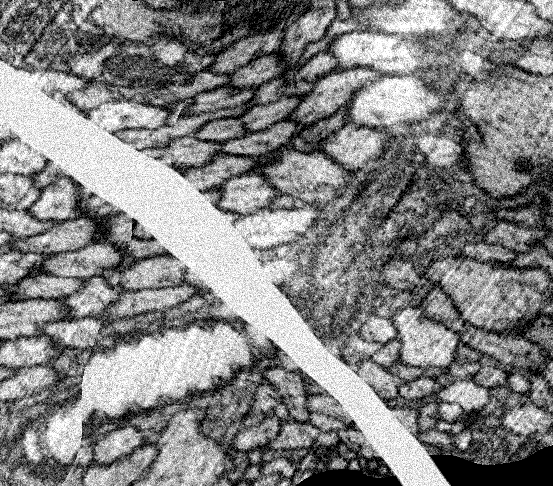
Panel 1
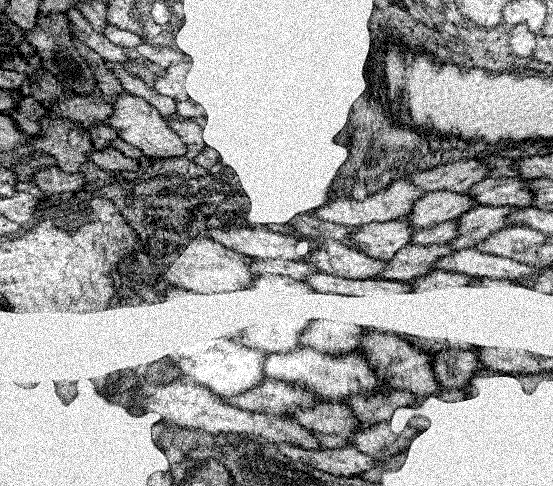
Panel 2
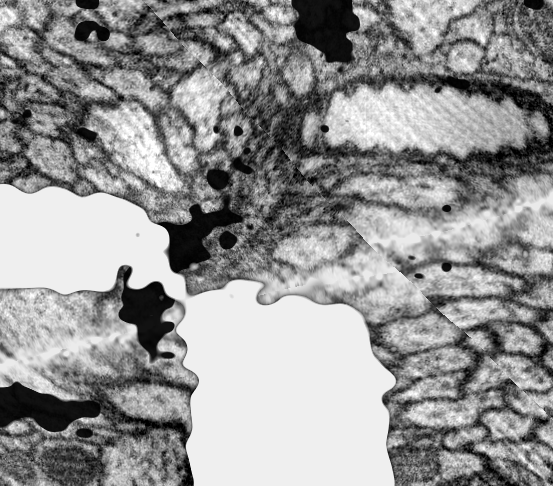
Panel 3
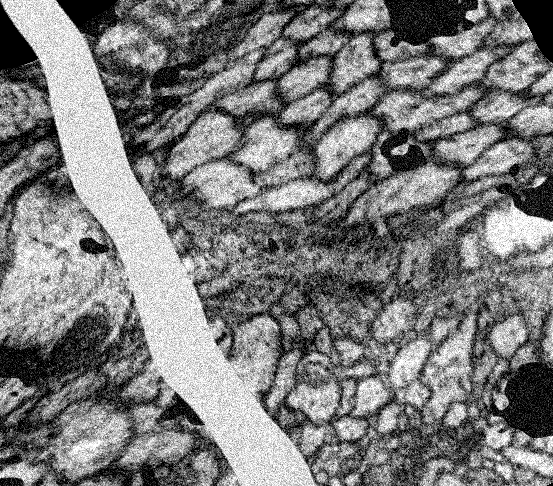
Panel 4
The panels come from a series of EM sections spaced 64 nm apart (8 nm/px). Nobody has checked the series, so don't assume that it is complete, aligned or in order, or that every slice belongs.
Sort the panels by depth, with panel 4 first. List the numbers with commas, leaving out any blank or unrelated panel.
4, 2, 3, 1

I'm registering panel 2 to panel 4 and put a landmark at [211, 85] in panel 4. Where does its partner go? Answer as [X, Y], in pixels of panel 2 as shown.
[266, 431]

